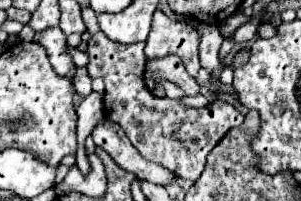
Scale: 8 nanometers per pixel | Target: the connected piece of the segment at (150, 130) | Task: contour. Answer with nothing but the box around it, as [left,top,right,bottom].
[86,32,244,180]

